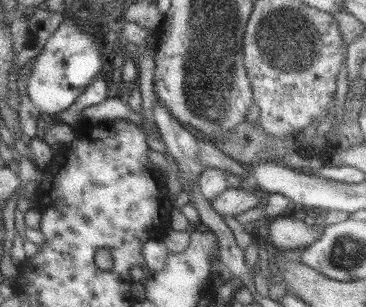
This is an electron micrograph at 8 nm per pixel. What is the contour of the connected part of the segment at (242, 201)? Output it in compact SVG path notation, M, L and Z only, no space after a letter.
M228 187L223 193L214 197L210 201L212 209L221 216L237 216L262 205L259 203L263 201L261 195L250 190L249 192L244 189Z

